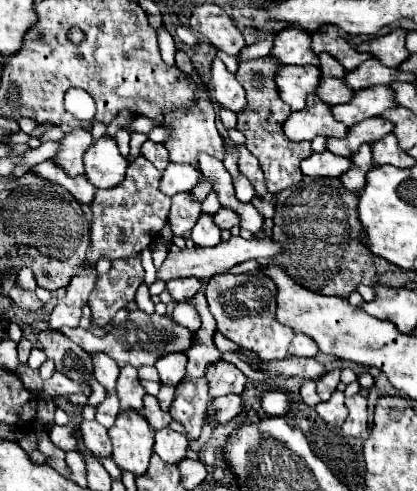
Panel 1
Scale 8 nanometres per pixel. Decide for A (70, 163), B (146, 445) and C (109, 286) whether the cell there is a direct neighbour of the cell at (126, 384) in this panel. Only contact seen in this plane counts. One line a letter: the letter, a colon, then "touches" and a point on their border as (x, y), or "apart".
A: apart
B: touches (131, 409)
C: apart

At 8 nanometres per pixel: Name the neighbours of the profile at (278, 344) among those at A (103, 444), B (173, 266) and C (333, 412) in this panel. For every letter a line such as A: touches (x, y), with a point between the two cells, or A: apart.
A: apart
B: touches (218, 273)
C: apart

